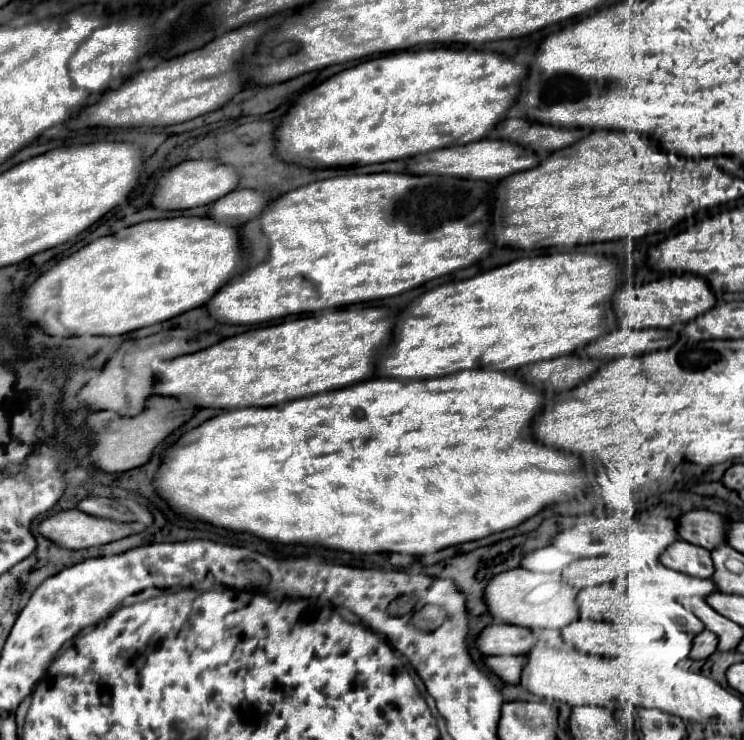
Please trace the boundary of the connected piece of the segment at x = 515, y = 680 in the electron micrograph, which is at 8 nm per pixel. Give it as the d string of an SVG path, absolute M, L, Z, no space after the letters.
M487 656L485 666L497 674L507 684L519 684L519 674L523 670L523 656Z

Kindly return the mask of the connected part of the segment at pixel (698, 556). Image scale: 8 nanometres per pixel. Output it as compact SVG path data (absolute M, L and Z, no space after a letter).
M683 540L673 542L659 556L659 562L669 570L675 570L675 572L681 572L687 576L695 576L695 578L711 578L711 574L713 574L709 550L683 542Z

